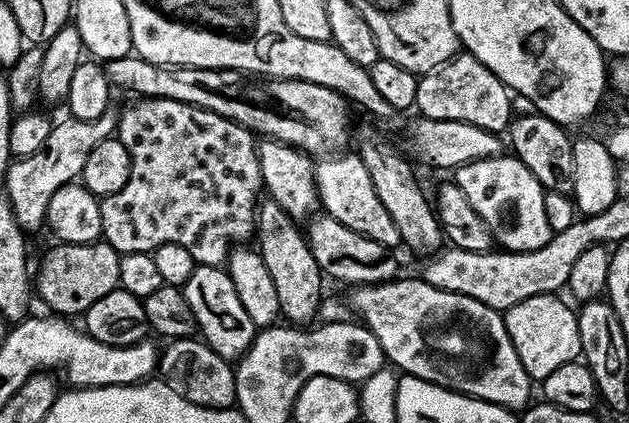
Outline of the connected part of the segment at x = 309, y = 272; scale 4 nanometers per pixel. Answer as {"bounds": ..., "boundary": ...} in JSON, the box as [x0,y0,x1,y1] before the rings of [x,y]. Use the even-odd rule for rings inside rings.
{"bounds":[255,198,325,326],"boundary":[[[267,198],[257,209],[255,230],[259,240],[257,251],[265,262],[265,270],[269,270],[273,277],[282,319],[291,326],[310,325],[318,317],[319,303],[325,295],[325,273],[319,267],[317,258],[313,258],[313,250],[307,245],[304,229],[278,202]]]}

